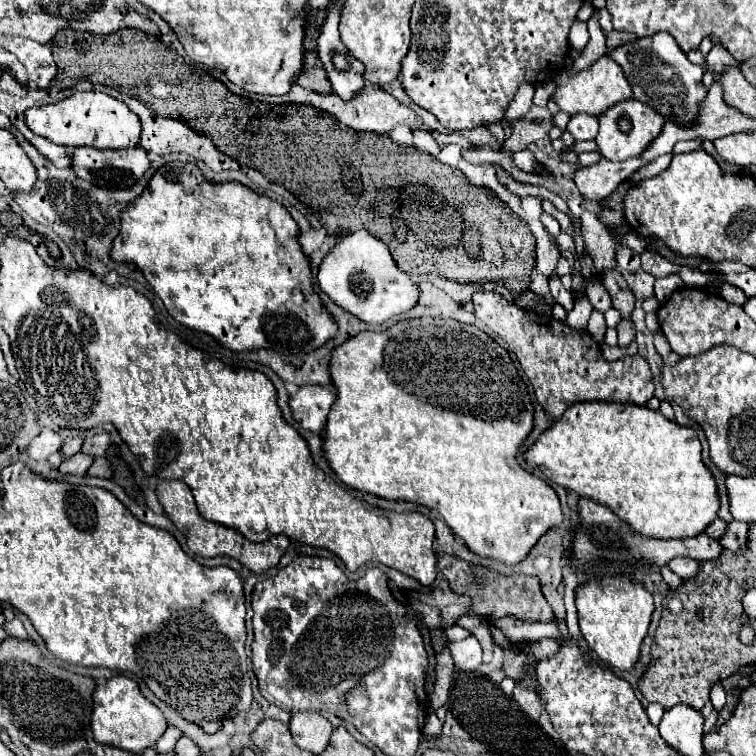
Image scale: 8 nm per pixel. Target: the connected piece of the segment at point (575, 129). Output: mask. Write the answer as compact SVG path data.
M581 112L581 114L571 116L571 120L567 124L567 130L571 132L571 136L575 140L595 140L599 124L597 124L595 116Z

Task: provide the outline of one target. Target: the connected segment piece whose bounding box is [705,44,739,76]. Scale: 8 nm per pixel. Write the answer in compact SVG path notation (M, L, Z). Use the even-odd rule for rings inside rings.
M721 44L713 46L711 52L705 56L705 70L713 72L715 76L719 76L723 72L723 68L729 68L729 66L739 68L739 62Z

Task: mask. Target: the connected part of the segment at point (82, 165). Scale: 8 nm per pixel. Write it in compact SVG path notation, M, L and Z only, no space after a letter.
M77 146L71 152L71 170L101 188L127 188L139 180L149 168L149 158L143 148L99 150Z

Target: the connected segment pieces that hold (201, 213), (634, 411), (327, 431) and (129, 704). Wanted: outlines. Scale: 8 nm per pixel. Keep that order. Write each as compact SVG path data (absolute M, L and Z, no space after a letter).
M169 162L169 164L161 166L153 174L153 178L149 180L147 188L125 210L121 210L121 230L113 240L111 260L135 264L143 272L145 280L153 286L155 294L163 300L165 308L171 312L171 316L179 324L183 324L183 326L187 326L191 330L205 332L205 334L213 336L219 344L223 344L229 350L245 352L245 350L257 350L257 348L271 348L271 350L279 350L283 354L313 352L319 346L323 346L331 336L335 336L337 328L335 328L335 320L331 320L331 316L327 316L325 306L321 304L319 296L313 292L309 260L301 252L297 236L299 236L297 222L291 218L291 214L279 202L275 202L275 200L271 200L267 196L261 196L261 194L253 192L251 188L247 188L247 186L243 186L239 182L223 182L223 184L209 182L209 180L203 178L201 170L193 162Z
M575 402L571 404L571 408L567 408L567 412L563 412L563 416L559 420L553 420L551 428L547 428L533 446L527 448L527 452L523 454L525 462L531 468L541 470L551 482L563 486L565 490L581 496L581 498L591 498L593 502L599 502L607 508L611 508L617 516L621 516L637 534L645 536L645 538L689 538L689 536L697 536L701 534L711 520L715 520L717 510L719 510L719 496L717 496L717 486L715 480L711 476L711 472L703 466L701 462L701 444L697 438L697 432L691 426L679 426L677 422L667 420L659 410L651 410L647 406L637 406L637 404L623 404L623 402Z
M415 318L415 320L403 320L393 324L391 328L383 332L361 332L349 340L345 340L341 346L333 348L331 352L331 382L337 390L337 398L331 406L331 412L327 416L327 424L321 432L323 438L323 456L329 462L329 466L335 470L339 480L343 480L345 486L375 494L385 500L393 502L413 502L427 508L435 508L443 520L449 524L449 528L463 538L463 542L479 556L491 556L495 560L501 560L503 564L519 564L525 560L529 550L535 546L535 542L549 530L551 526L559 524L563 520L559 498L555 490L543 482L541 478L535 478L533 474L525 472L517 460L517 448L527 438L527 434L533 428L533 406L529 400L529 392L525 382L521 380L517 368L513 366L507 350L499 346L493 338L489 338L483 330L477 326L461 324L457 320L445 320L445 318Z
M119 674L109 678L103 686L93 692L93 714L91 730L97 744L115 746L129 752L143 752L149 746L155 746L157 738L165 732L167 722L159 708L151 704L139 690L137 682Z

